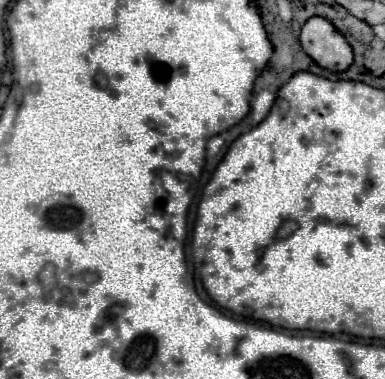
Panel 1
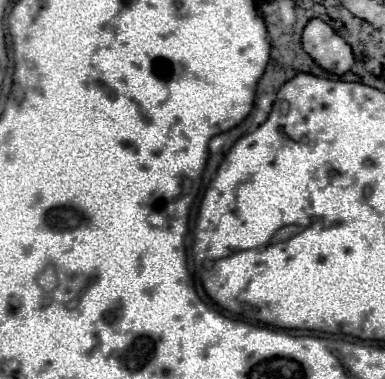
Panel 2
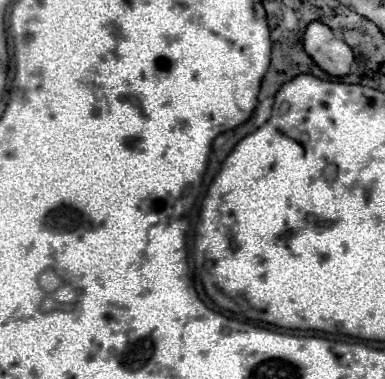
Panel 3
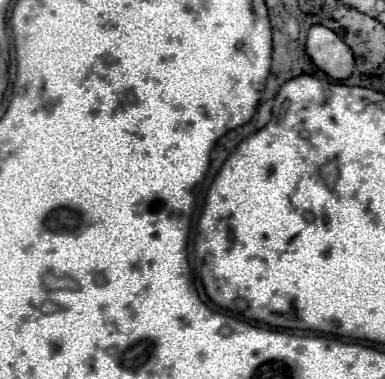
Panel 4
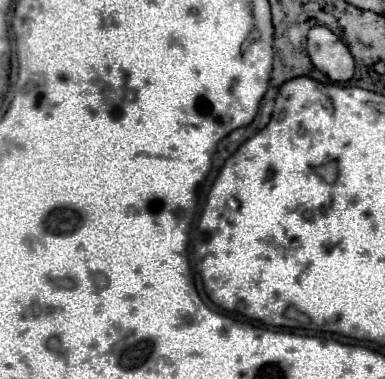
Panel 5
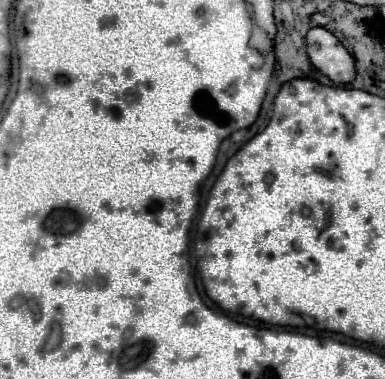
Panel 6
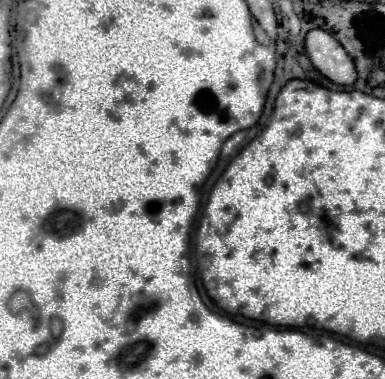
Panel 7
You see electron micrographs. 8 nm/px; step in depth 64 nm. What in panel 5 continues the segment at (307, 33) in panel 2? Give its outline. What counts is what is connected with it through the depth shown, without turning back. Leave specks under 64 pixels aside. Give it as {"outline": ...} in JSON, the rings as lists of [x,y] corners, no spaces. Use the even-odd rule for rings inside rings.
{"outline":[[[314,26],[306,44],[312,64],[334,82],[348,82],[354,76],[354,58],[346,44],[326,26]]]}

